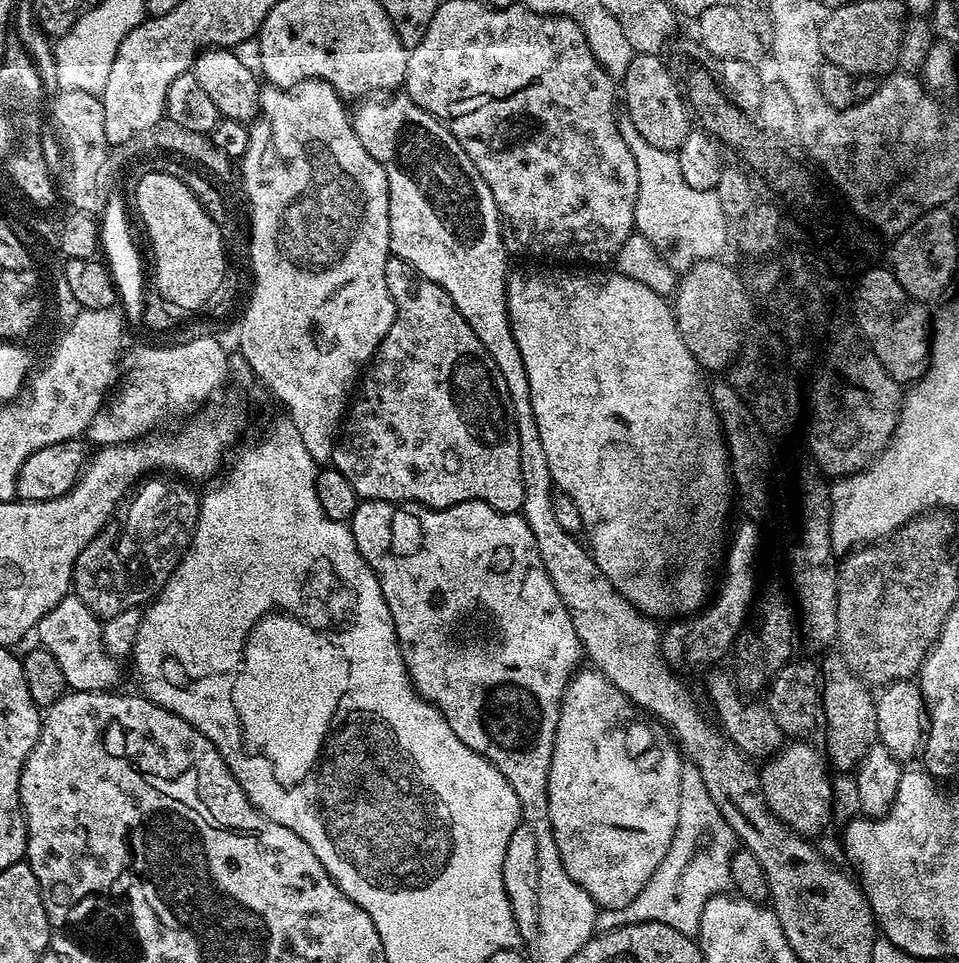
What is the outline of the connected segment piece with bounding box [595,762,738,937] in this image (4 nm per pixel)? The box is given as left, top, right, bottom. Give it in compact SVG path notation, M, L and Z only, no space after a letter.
M691 762L681 763L680 789L678 790L678 822L670 850L666 858L654 870L650 882L642 886L638 898L624 908L606 908L597 911L597 933L612 932L631 924L658 923L695 937L700 931L702 910L710 898L727 893L732 888L730 862L732 853L737 851L738 841L732 827L722 818L702 774Z

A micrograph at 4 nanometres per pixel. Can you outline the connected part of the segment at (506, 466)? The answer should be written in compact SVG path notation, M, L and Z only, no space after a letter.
M389 258L386 262L384 277L390 298L396 307L394 322L382 338L380 345L376 347L376 353L373 354L358 387L355 389L354 399L347 409L346 419L342 424L343 435L332 445L331 467L337 468L346 478L346 482L350 482L350 486L354 486L356 495L361 501L411 502L416 506L437 509L449 508L467 500L481 500L486 502L486 506L499 512L519 513L524 506L524 487L522 486L518 438L510 423L506 404L502 399L501 389L498 387L497 377L490 367L484 347L478 342L478 338L472 327L466 322L466 318L462 318L462 314L454 306L450 294L446 294L446 290L442 290L442 286L424 279L419 272L412 271L404 261L395 258Z

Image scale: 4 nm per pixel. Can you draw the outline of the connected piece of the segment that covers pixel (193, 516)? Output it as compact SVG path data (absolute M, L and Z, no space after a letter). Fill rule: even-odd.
M148 478L143 481L144 489L142 489L142 484L139 491L123 505L119 515L109 520L104 525L104 529L89 542L86 550L82 550L82 554L78 554L72 567L71 591L93 614L99 616L101 621L114 618L127 608L140 608L147 605L153 597L159 594L164 585L172 579L176 567L180 565L180 560L188 551L192 535L196 533L201 497L198 492L196 496L195 490L192 489L195 487L180 478L152 479L156 478Z

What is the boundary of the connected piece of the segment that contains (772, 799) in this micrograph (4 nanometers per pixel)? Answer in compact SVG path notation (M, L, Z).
M812 742L789 743L783 751L771 757L765 763L768 765L762 768L762 787L764 800L783 824L805 838L816 838L827 829L824 827L828 819L831 821L834 816L832 780L828 776L830 764L825 753L808 743Z

